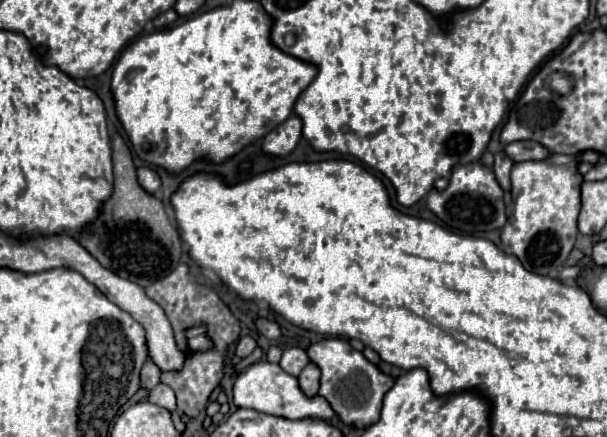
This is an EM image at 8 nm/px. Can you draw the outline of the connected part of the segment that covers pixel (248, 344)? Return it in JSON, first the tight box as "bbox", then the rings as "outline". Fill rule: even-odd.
{"bbox":[235,336,257,358],"outline":[[[241,336],[237,340],[237,346],[235,346],[235,354],[239,358],[247,358],[253,350],[257,347],[257,341],[253,336]]]}

